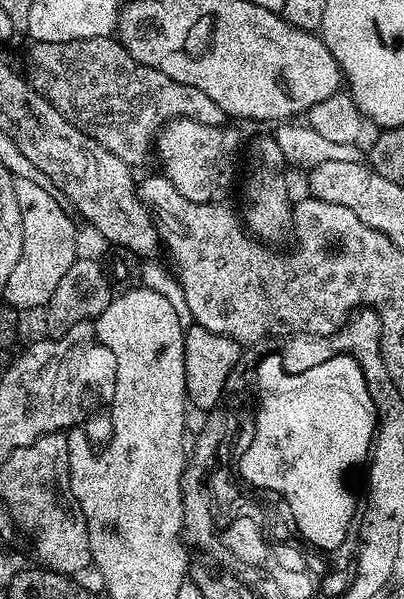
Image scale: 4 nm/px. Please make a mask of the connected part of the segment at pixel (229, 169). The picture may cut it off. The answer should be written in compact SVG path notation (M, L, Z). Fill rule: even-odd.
M169 120L160 129L155 141L155 155L160 155L162 174L176 187L178 194L186 194L194 202L215 204L225 199L236 176L236 155L241 155L240 136L224 124L210 126L202 122Z

